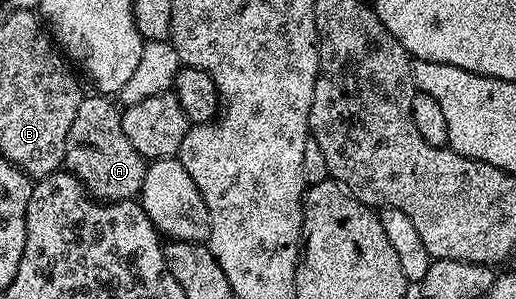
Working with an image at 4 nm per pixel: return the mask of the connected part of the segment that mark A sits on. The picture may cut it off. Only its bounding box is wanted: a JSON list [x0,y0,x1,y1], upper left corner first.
[64,96,146,202]

